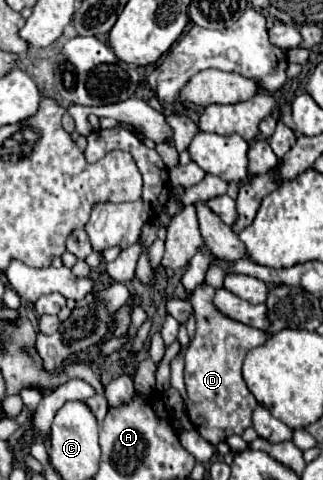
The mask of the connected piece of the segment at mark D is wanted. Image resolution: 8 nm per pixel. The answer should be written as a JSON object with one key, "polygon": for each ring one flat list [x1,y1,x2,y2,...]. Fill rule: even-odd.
{"polygon":[[205,283,199,285,191,295,197,329,185,351,185,387,189,395,187,411,193,427,209,443,217,445,231,435,241,435,247,427,253,425,251,415,257,401,241,377,241,365,251,349,265,343,267,335,223,315,213,305,213,295,215,289]]}

